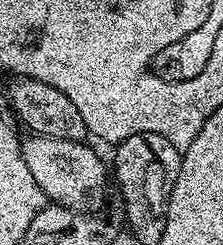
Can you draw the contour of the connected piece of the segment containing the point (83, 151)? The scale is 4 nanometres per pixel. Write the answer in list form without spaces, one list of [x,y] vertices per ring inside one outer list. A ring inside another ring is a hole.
[[[28,134],[22,140],[23,165],[33,173],[33,181],[41,185],[44,196],[51,203],[59,203],[74,211],[84,213],[95,209],[103,199],[103,186],[109,181],[109,171],[103,168],[103,159],[87,147],[86,142],[57,141],[57,137]],[[108,173],[108,175],[107,175]]]

